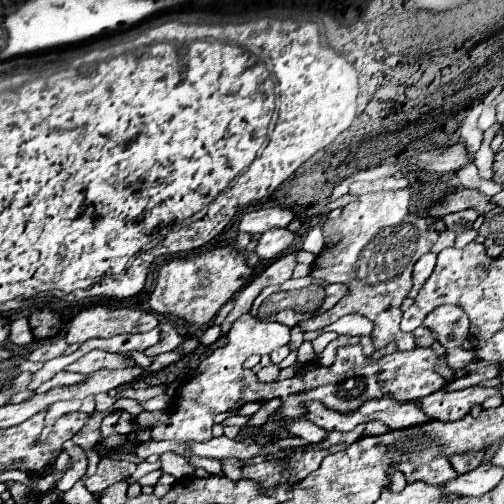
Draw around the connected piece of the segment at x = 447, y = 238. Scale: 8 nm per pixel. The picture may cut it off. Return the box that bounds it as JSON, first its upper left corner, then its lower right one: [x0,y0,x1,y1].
[432,231,456,255]

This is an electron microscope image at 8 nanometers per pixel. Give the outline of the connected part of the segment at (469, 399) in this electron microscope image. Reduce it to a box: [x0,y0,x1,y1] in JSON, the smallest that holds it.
[416,387,500,423]

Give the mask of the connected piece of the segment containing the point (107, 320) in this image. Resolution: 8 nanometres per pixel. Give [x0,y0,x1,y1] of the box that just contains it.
[66,305,158,343]

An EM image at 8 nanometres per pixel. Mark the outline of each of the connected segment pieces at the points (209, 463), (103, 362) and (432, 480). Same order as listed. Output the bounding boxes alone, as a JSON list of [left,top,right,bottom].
[[190,457,223,476],[68,351,136,375],[396,457,458,485]]

